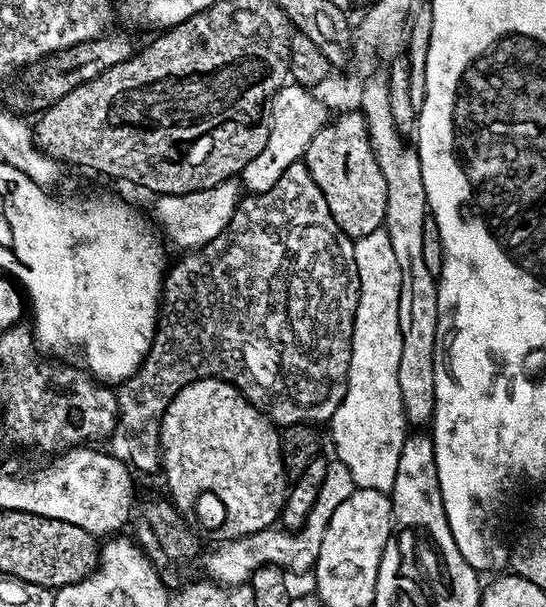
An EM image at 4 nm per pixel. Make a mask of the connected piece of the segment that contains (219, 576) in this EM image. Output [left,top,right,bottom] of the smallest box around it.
[204,461,357,587]

